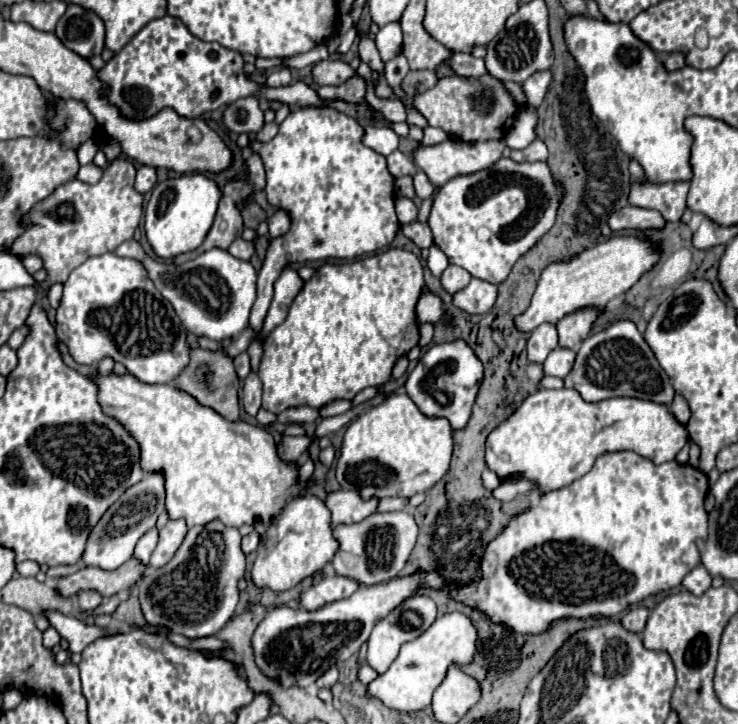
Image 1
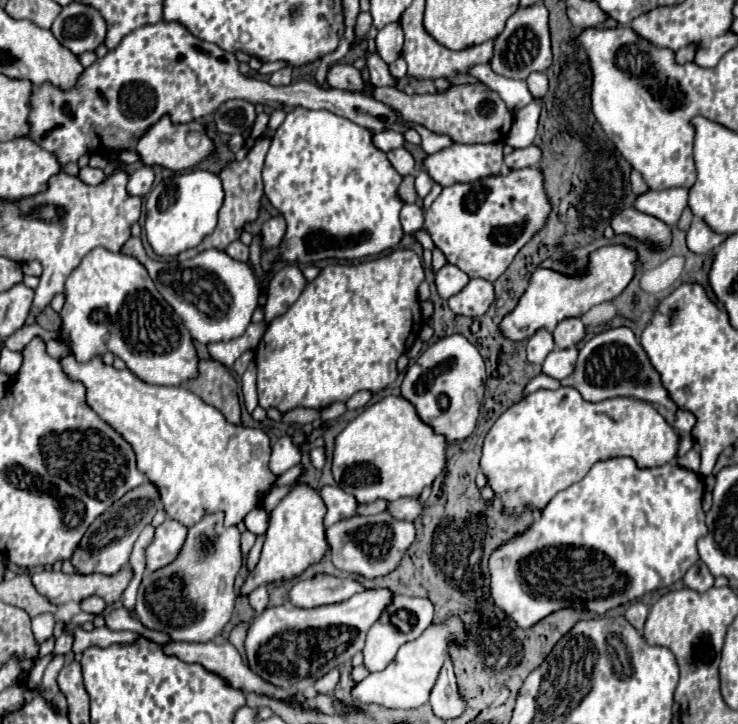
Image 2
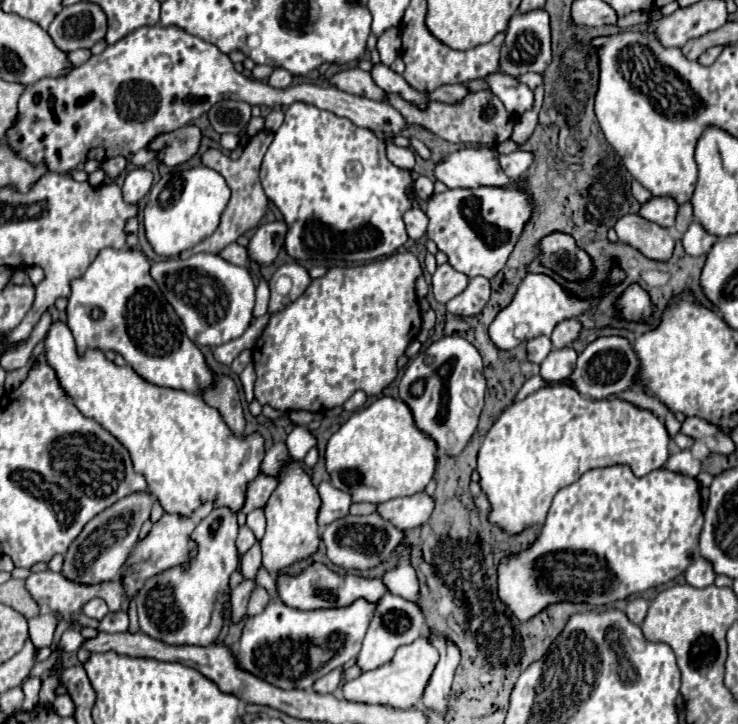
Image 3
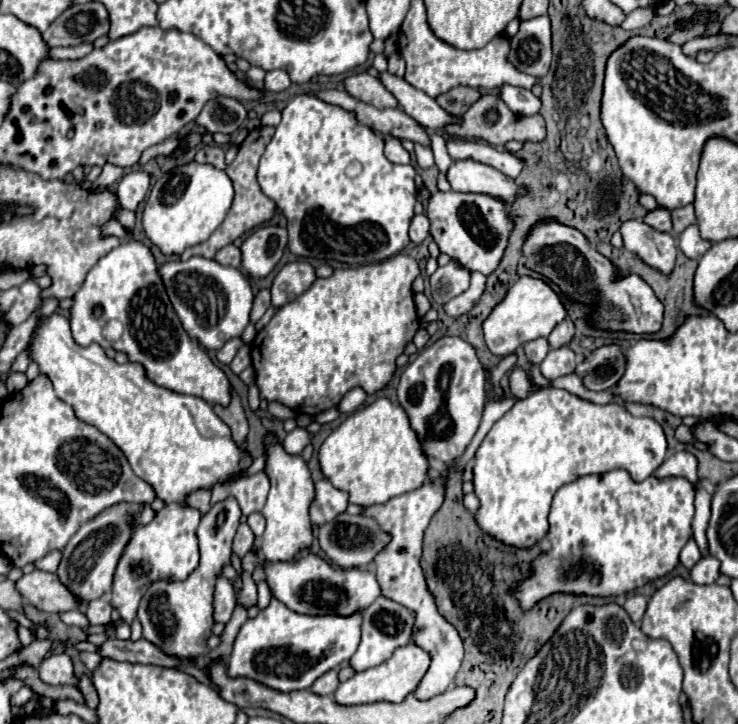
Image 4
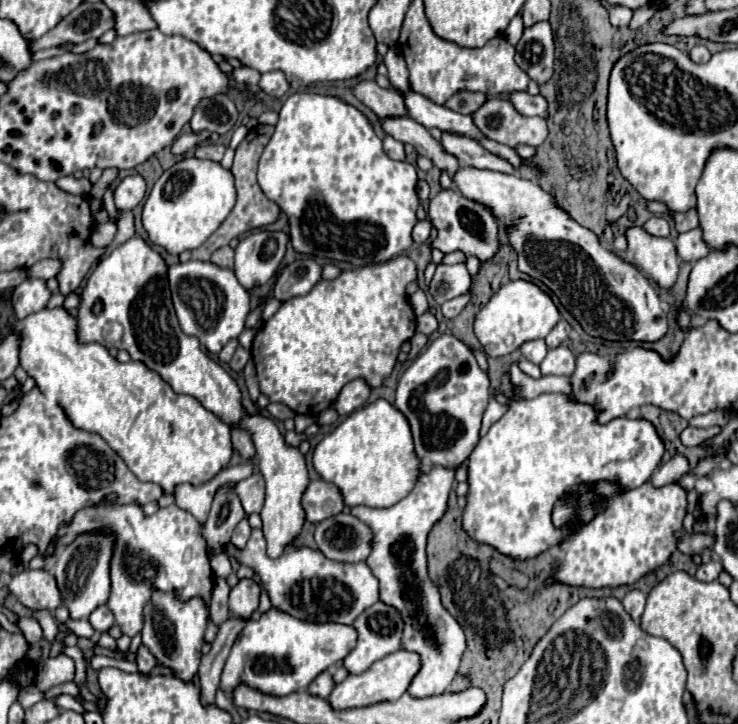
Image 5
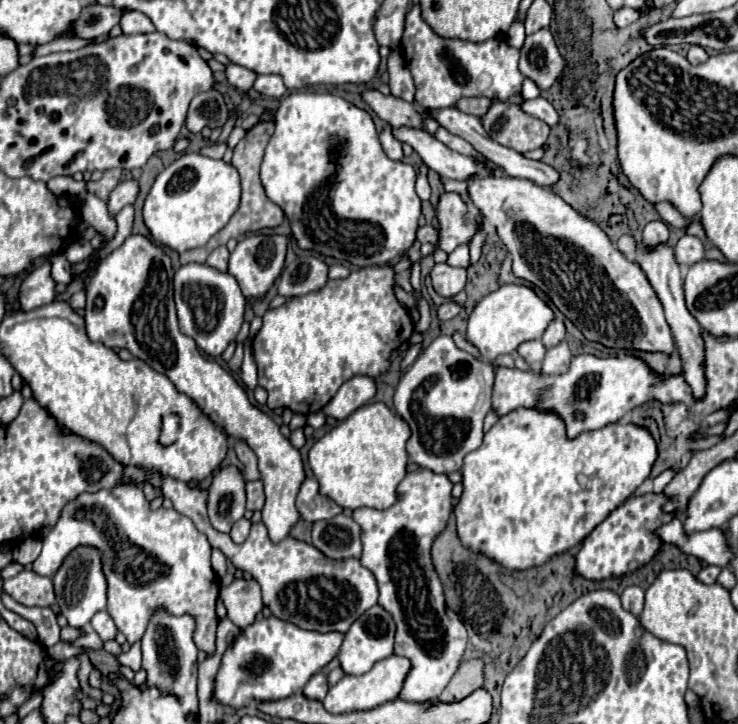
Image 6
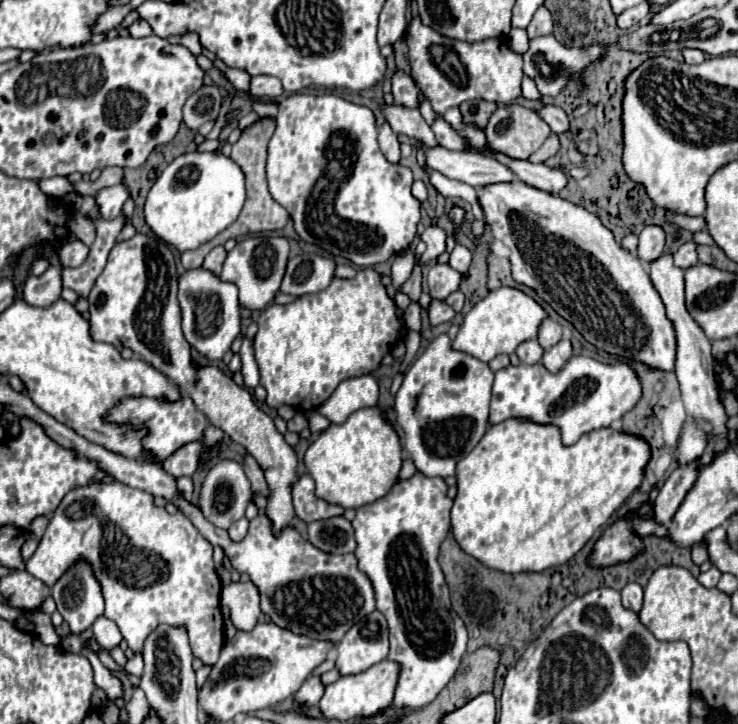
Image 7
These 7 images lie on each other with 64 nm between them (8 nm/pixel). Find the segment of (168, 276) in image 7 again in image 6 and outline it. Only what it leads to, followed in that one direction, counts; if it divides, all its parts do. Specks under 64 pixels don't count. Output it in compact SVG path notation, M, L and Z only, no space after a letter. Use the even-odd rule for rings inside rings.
M138 234L128 236L126 242L120 248L116 248L98 266L98 270L94 272L94 276L90 278L90 282L86 286L86 308L84 308L86 334L92 342L102 342L108 348L126 348L134 358L144 360L150 368L168 376L172 380L172 384L176 386L176 390L190 396L202 408L202 412L212 418L212 422L216 422L220 428L226 430L226 434L230 438L242 438L248 442L248 446L258 456L258 470L262 474L264 492L266 492L266 504L262 508L262 522L268 530L270 540L274 544L278 544L280 540L284 540L290 534L290 530L300 520L300 512L296 508L296 496L298 496L300 484L306 480L302 456L290 444L290 440L280 434L278 424L268 414L264 414L262 410L258 410L250 404L244 388L218 362L204 358L198 352L196 342L190 336L180 332L176 308L174 308L174 296L172 296L172 272L174 272L174 268L170 264L170 258L160 246L156 246L154 242L150 242L148 238L138 236Z

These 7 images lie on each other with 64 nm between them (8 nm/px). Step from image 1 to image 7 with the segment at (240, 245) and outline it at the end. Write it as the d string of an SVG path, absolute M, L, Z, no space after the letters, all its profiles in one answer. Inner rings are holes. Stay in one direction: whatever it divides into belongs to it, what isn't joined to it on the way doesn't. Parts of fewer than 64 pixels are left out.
M216 246L208 256L206 256L206 260L204 260L204 268L206 270L210 270L210 272L214 272L214 274L220 274L222 272L222 266L224 266L224 260L226 260L226 250L224 250L224 246Z

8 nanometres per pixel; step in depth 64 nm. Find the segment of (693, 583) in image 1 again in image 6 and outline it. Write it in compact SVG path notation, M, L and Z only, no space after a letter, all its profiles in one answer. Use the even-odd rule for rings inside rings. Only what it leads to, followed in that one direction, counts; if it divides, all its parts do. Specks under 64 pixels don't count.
M704 566L702 570L700 570L700 574L698 574L698 580L700 582L704 582L704 584L714 584L716 582L716 578L718 578L718 574L720 574L720 568L718 566Z

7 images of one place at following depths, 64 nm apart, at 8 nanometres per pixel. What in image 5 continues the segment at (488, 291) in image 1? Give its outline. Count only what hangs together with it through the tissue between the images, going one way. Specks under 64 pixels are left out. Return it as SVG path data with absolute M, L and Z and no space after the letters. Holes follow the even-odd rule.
M466 292L466 294L458 296L458 298L452 298L452 300L444 302L444 304L442 304L442 314L444 314L446 318L458 316L458 314L466 308L466 304L470 302L470 298L472 298L472 292Z

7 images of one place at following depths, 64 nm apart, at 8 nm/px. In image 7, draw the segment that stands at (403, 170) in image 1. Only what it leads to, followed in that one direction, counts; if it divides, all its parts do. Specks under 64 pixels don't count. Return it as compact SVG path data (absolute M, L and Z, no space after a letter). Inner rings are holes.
M384 122L378 130L378 142L380 142L380 150L384 152L384 156L396 164L400 160L400 142L398 142L398 136L396 132L390 128L388 122Z

